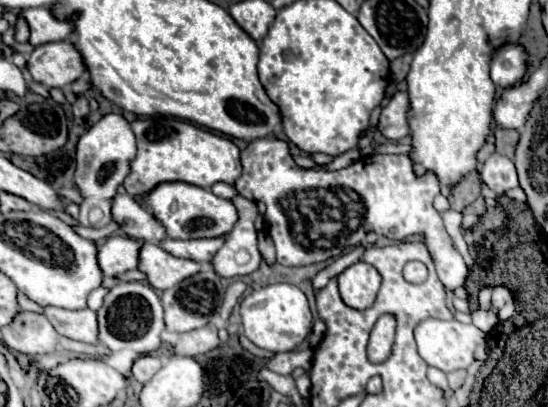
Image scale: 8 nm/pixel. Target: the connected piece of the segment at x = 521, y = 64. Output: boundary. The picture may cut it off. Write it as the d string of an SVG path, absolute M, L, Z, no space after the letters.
M504 44L496 50L490 66L490 76L496 86L510 88L524 78L526 72L526 52L518 44Z

